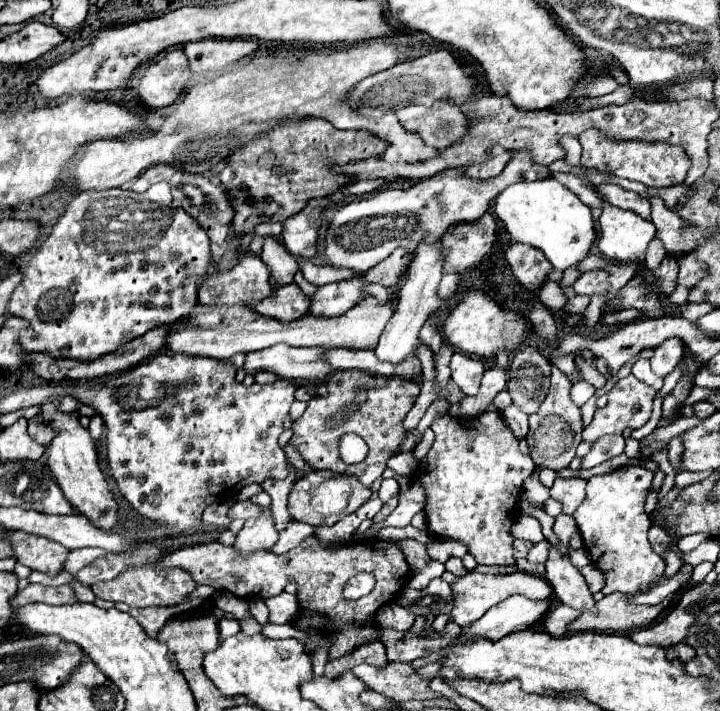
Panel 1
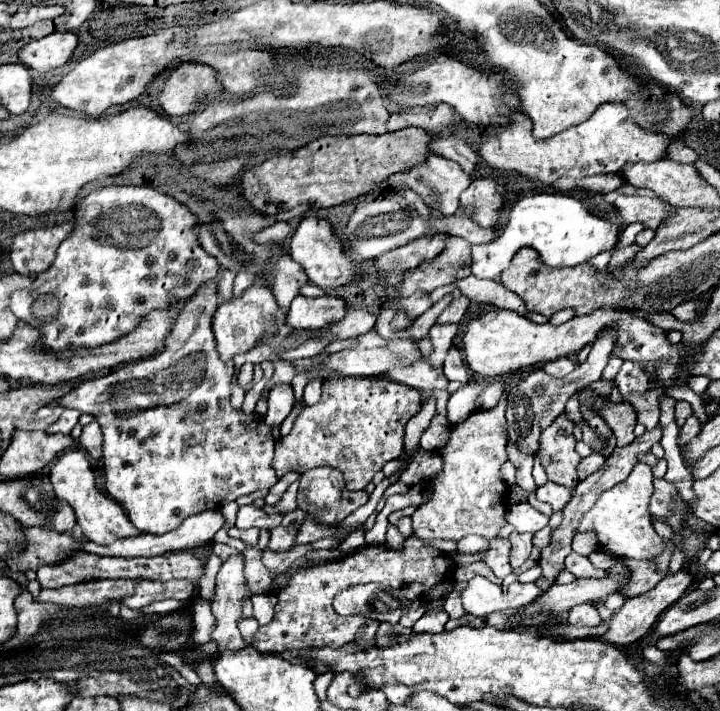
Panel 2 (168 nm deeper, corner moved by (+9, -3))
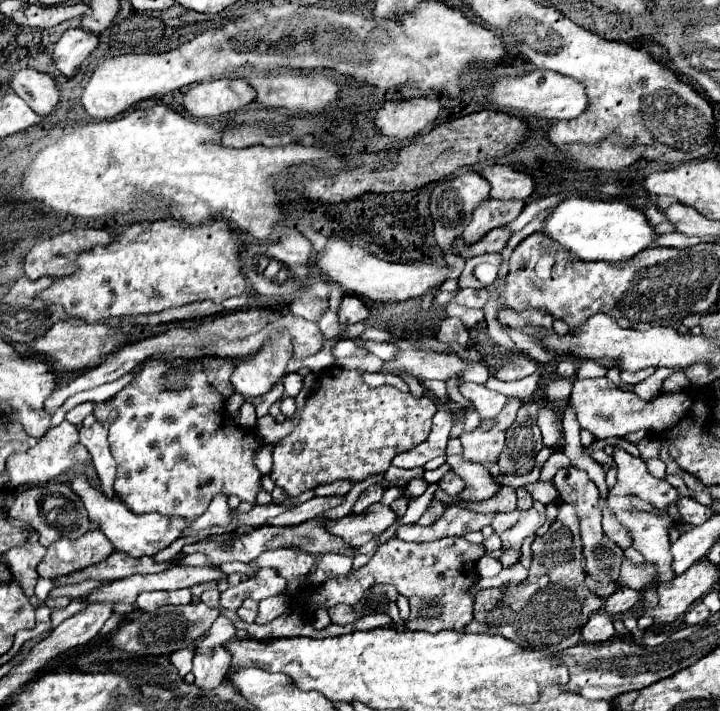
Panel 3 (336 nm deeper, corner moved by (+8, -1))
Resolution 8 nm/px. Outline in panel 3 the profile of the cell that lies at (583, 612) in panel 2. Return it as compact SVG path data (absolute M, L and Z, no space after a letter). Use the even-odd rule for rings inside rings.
M594 613L582 629L582 639L586 643L604 643L614 637L616 637L616 629L612 625L612 617L606 613Z

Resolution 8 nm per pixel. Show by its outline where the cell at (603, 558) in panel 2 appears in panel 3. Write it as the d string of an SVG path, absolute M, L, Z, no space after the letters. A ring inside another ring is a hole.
M620 589L616 591L612 597L606 599L604 603L604 611L608 615L624 615L626 611L630 611L640 599L640 593L638 591L632 591L632 589Z

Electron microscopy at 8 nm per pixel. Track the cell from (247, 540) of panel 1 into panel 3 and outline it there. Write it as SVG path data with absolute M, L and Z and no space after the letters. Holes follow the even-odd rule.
M222 615L218 621L206 631L206 639L196 645L194 655L194 677L196 687L210 691L226 681L230 673L230 653L222 647L224 641L236 637L236 627Z

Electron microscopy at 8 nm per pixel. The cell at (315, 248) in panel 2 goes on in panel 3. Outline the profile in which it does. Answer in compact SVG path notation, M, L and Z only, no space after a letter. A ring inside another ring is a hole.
M338 237L328 239L326 251L316 255L316 263L322 271L328 273L328 277L332 281L340 283L344 289L354 291L366 299L384 301L384 303L420 297L426 291L440 287L446 281L446 275L450 271L448 267L438 267L438 265L430 265L430 263L414 263L414 265L388 263L388 261L382 261L382 259L366 253L362 247L348 245L346 241L342 241Z

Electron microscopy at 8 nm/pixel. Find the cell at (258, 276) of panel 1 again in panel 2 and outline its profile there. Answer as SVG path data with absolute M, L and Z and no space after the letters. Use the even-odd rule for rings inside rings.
M253 283L243 291L241 297L231 297L229 301L219 303L213 315L213 333L217 339L217 351L219 357L229 361L237 353L245 353L259 345L259 337L263 333L275 333L283 327L285 311L275 303L275 297L271 295L271 289L263 283Z

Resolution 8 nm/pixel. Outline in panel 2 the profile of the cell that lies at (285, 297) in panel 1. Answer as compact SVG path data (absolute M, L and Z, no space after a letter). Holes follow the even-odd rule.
M297 295L291 301L291 307L285 315L285 325L293 327L293 329L319 329L319 327L327 327L329 323L333 323L335 319L343 317L345 311L345 301L337 299L337 297L303 297Z

